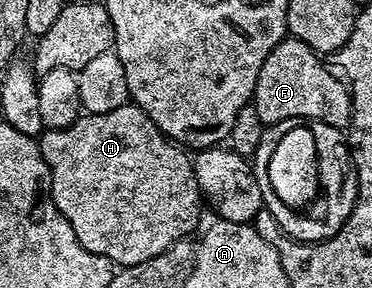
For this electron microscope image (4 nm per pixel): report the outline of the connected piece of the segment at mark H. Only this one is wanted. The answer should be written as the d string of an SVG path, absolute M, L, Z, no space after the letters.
M126 104L104 114L84 113L71 126L65 127L63 130L44 129L39 134L37 141L43 153L45 164L51 173L51 199L53 200L53 204L61 212L61 216L65 216L65 220L69 220L73 232L77 236L77 240L89 252L105 256L119 268L136 266L145 260L153 260L153 256L165 252L165 248L169 248L172 242L184 241L184 239L191 236L191 233L194 232L195 225L199 222L201 195L192 166L192 155L182 145L168 140L157 128L157 124L153 124L153 120L149 120L149 116L141 107L134 104Z

